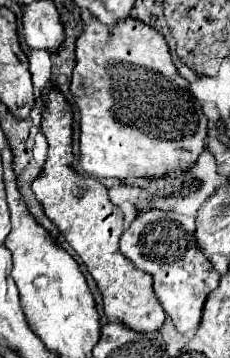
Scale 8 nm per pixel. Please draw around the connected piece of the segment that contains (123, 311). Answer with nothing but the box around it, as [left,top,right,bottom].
[33,89,165,333]

